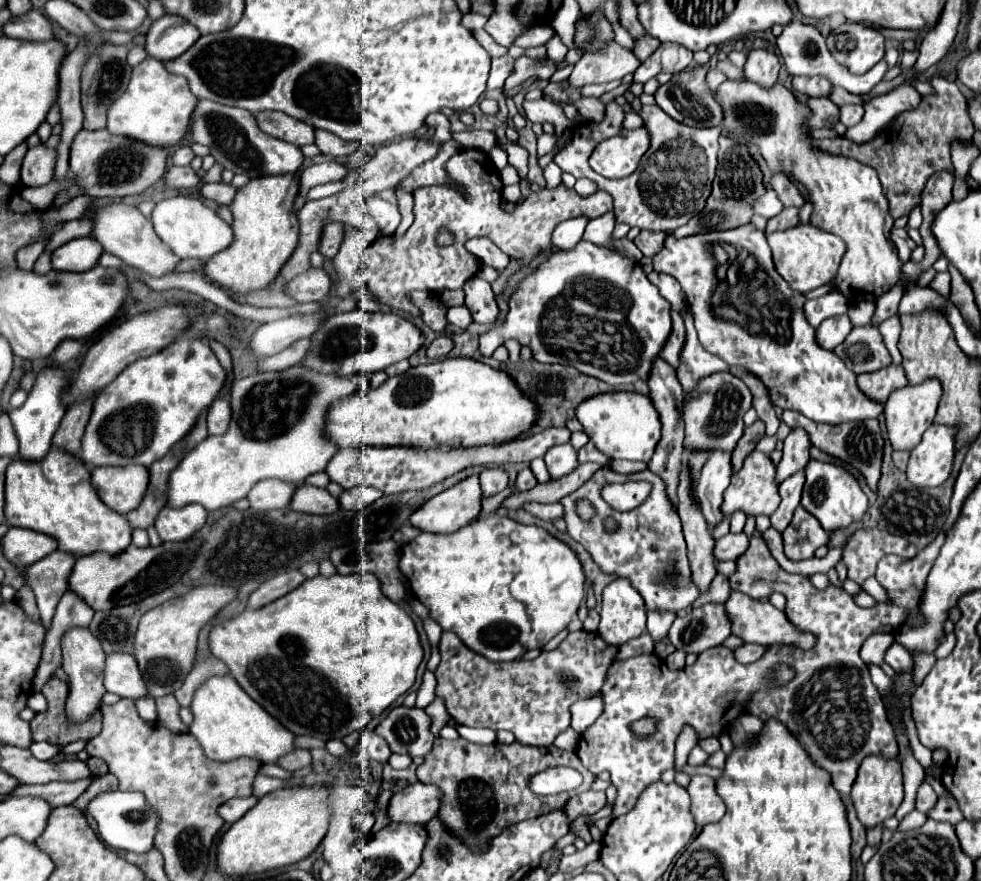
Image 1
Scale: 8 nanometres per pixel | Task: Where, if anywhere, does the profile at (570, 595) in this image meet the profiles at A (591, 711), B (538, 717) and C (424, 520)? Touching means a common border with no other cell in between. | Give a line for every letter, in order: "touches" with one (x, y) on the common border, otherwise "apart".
A: apart
B: touches (476, 651)
C: touches (452, 532)

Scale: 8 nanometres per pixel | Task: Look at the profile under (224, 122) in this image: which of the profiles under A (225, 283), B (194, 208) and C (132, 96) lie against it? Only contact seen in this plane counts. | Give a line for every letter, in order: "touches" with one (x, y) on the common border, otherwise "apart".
A: touches (272, 175)
B: apart
C: touches (191, 116)

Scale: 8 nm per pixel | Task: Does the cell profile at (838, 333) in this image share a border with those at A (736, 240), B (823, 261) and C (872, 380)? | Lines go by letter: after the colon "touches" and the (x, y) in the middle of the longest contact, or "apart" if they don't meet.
A: touches (819, 344)
B: apart
C: apart

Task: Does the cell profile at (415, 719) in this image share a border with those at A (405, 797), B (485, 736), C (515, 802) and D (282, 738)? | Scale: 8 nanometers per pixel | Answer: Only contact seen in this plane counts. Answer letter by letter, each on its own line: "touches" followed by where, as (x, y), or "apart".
A: apart
B: apart
C: touches (431, 748)
D: apart

